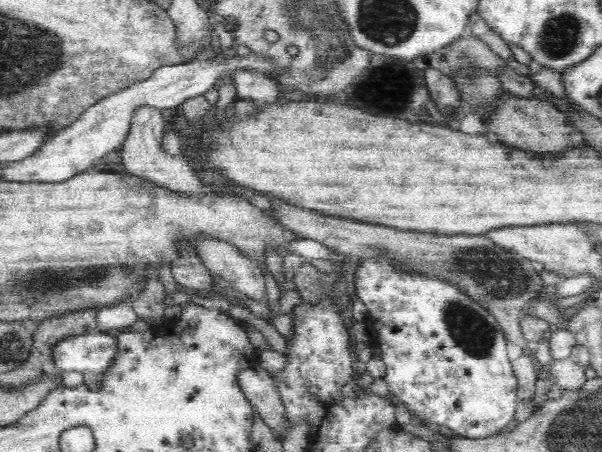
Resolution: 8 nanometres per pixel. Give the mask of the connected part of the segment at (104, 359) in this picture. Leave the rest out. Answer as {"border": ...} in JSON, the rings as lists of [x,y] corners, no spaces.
{"border":[[[100,331],[61,339],[50,351],[57,373],[82,372],[83,383],[96,387],[117,353],[116,338]]]}

